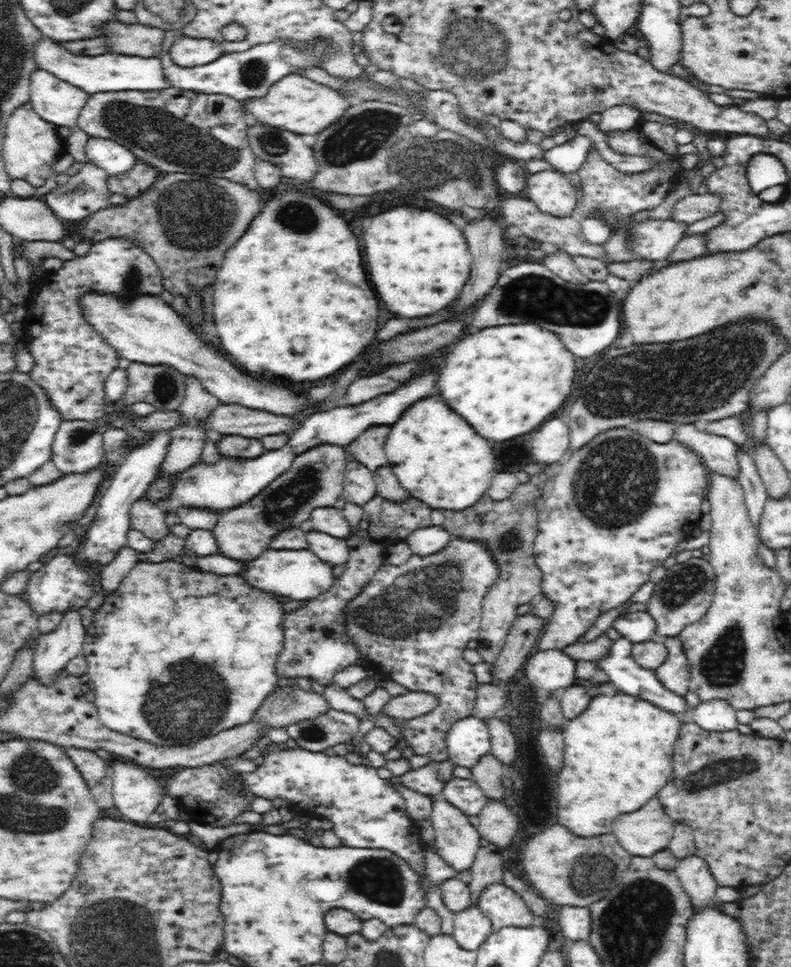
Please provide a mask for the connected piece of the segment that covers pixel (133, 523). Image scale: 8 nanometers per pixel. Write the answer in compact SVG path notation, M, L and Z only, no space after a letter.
M143 497L130 506L130 526L134 530L143 532L153 541L164 538L170 530L166 527L165 512L151 500Z

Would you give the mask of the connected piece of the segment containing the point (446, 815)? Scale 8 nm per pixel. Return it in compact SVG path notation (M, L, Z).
M438 797L433 802L430 819L435 832L432 848L456 871L471 870L479 852L481 836L468 821L468 815Z

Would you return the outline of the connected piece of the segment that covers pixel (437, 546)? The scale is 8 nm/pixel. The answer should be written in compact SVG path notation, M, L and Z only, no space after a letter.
M429 526L412 531L405 541L412 549L412 554L430 555L440 552L448 546L452 535L442 526Z

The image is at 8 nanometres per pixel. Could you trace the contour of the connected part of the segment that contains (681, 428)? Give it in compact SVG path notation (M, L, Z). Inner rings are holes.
M678 423L674 439L690 447L710 472L738 479L738 446L728 437L701 432L694 423Z

